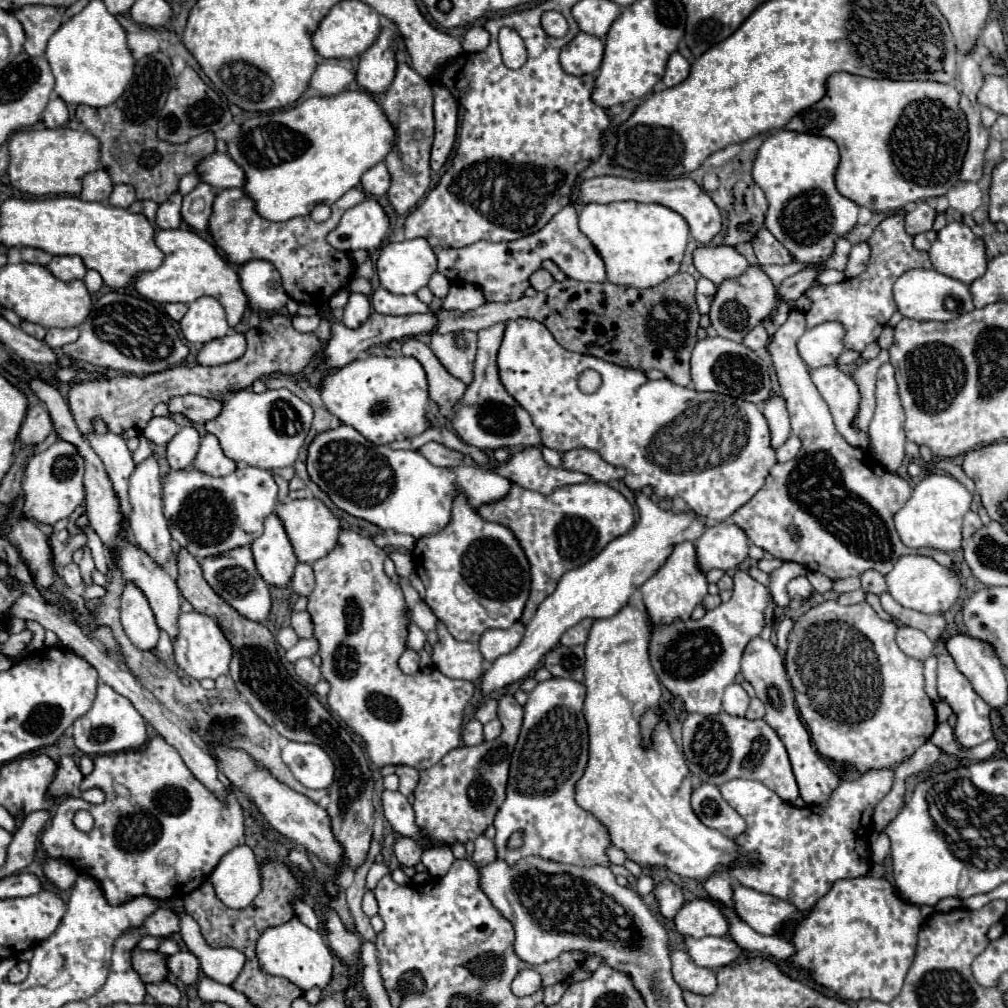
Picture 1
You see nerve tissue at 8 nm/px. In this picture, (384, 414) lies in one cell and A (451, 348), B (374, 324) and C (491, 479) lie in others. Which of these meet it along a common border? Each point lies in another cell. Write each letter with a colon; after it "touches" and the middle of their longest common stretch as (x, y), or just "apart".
A: apart
B: touches (348, 363)
C: touches (363, 435)

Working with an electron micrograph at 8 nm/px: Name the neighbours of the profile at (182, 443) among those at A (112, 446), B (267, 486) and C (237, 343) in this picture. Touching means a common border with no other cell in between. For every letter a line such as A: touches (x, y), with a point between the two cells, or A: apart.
A: apart
B: touches (180, 469)
C: apart

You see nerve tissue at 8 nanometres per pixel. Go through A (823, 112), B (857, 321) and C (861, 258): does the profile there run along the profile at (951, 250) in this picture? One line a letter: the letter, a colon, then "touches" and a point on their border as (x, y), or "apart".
A: apart
B: touches (929, 259)
C: apart

